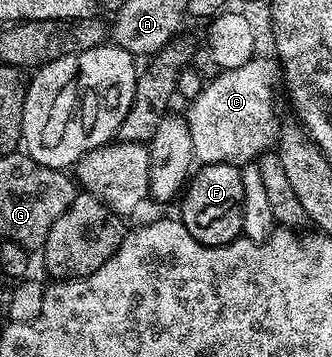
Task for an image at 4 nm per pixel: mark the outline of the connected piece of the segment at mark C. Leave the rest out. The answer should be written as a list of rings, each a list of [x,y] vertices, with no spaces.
[[[254,56],[242,67],[221,70],[188,103],[189,111],[184,111],[183,117],[191,132],[193,157],[198,163],[253,164],[276,143],[279,66],[270,58]]]

